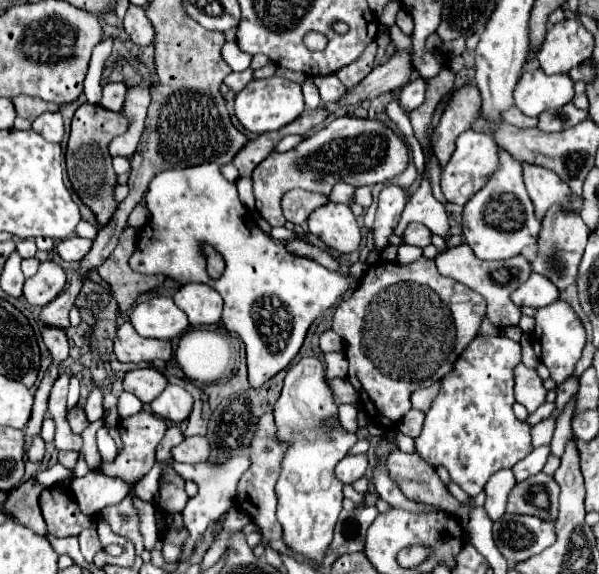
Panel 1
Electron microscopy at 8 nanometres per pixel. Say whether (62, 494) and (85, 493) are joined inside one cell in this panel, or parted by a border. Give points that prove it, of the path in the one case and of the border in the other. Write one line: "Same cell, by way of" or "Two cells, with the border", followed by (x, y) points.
Two cells, with the border (70, 484), (72, 490), (74, 491), (74, 494), (76, 495), (76, 500), (78, 500), (80, 510), (86, 515), (97, 516)

